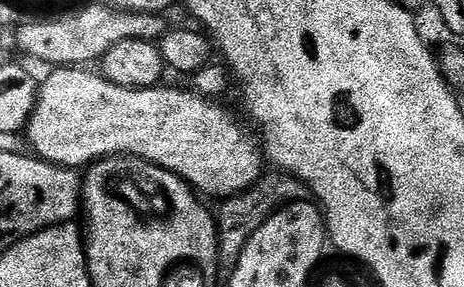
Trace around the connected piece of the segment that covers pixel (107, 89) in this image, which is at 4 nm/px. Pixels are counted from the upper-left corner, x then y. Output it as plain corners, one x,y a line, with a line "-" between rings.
59,67
51,70
50,76
46,80
41,80
38,89
38,100
34,106
34,111
30,115
30,120
26,122
24,128
24,139
34,146
33,154
37,158
42,159
46,163
55,163
58,167
68,167
71,169
86,169
91,163
96,163
100,159
109,159
111,157
129,157
134,161
141,161
142,163
152,163
155,167
163,167
166,171
171,171
172,174
178,176
185,183
189,183
195,192
206,195
220,195
219,197
229,197
238,195
242,191
246,191
253,186
264,175
264,156
260,150
259,144
254,143
246,136
246,131
225,111
224,108
218,107
217,102
211,101
193,90
176,91
167,85
159,85
157,87
149,87
143,91
133,91
132,89
124,89
123,87
116,87
102,78
101,74
94,73
89,75
89,70
79,69
77,67

